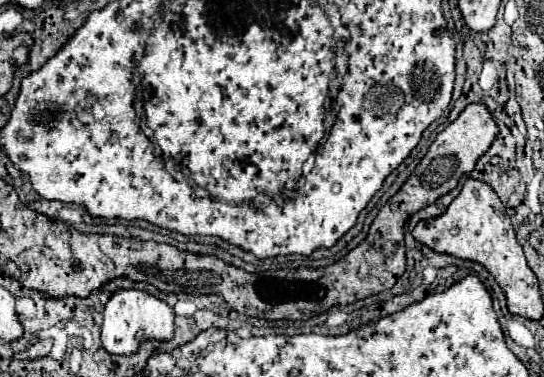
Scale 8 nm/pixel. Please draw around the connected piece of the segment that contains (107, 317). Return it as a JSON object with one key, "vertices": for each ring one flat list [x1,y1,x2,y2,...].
{"vertices":[[123,289,117,291,105,305,103,311,103,331,101,331,101,343,111,355,133,355,139,351,139,345,143,341,171,341,173,337,173,309,151,297,145,291,137,289]]}

